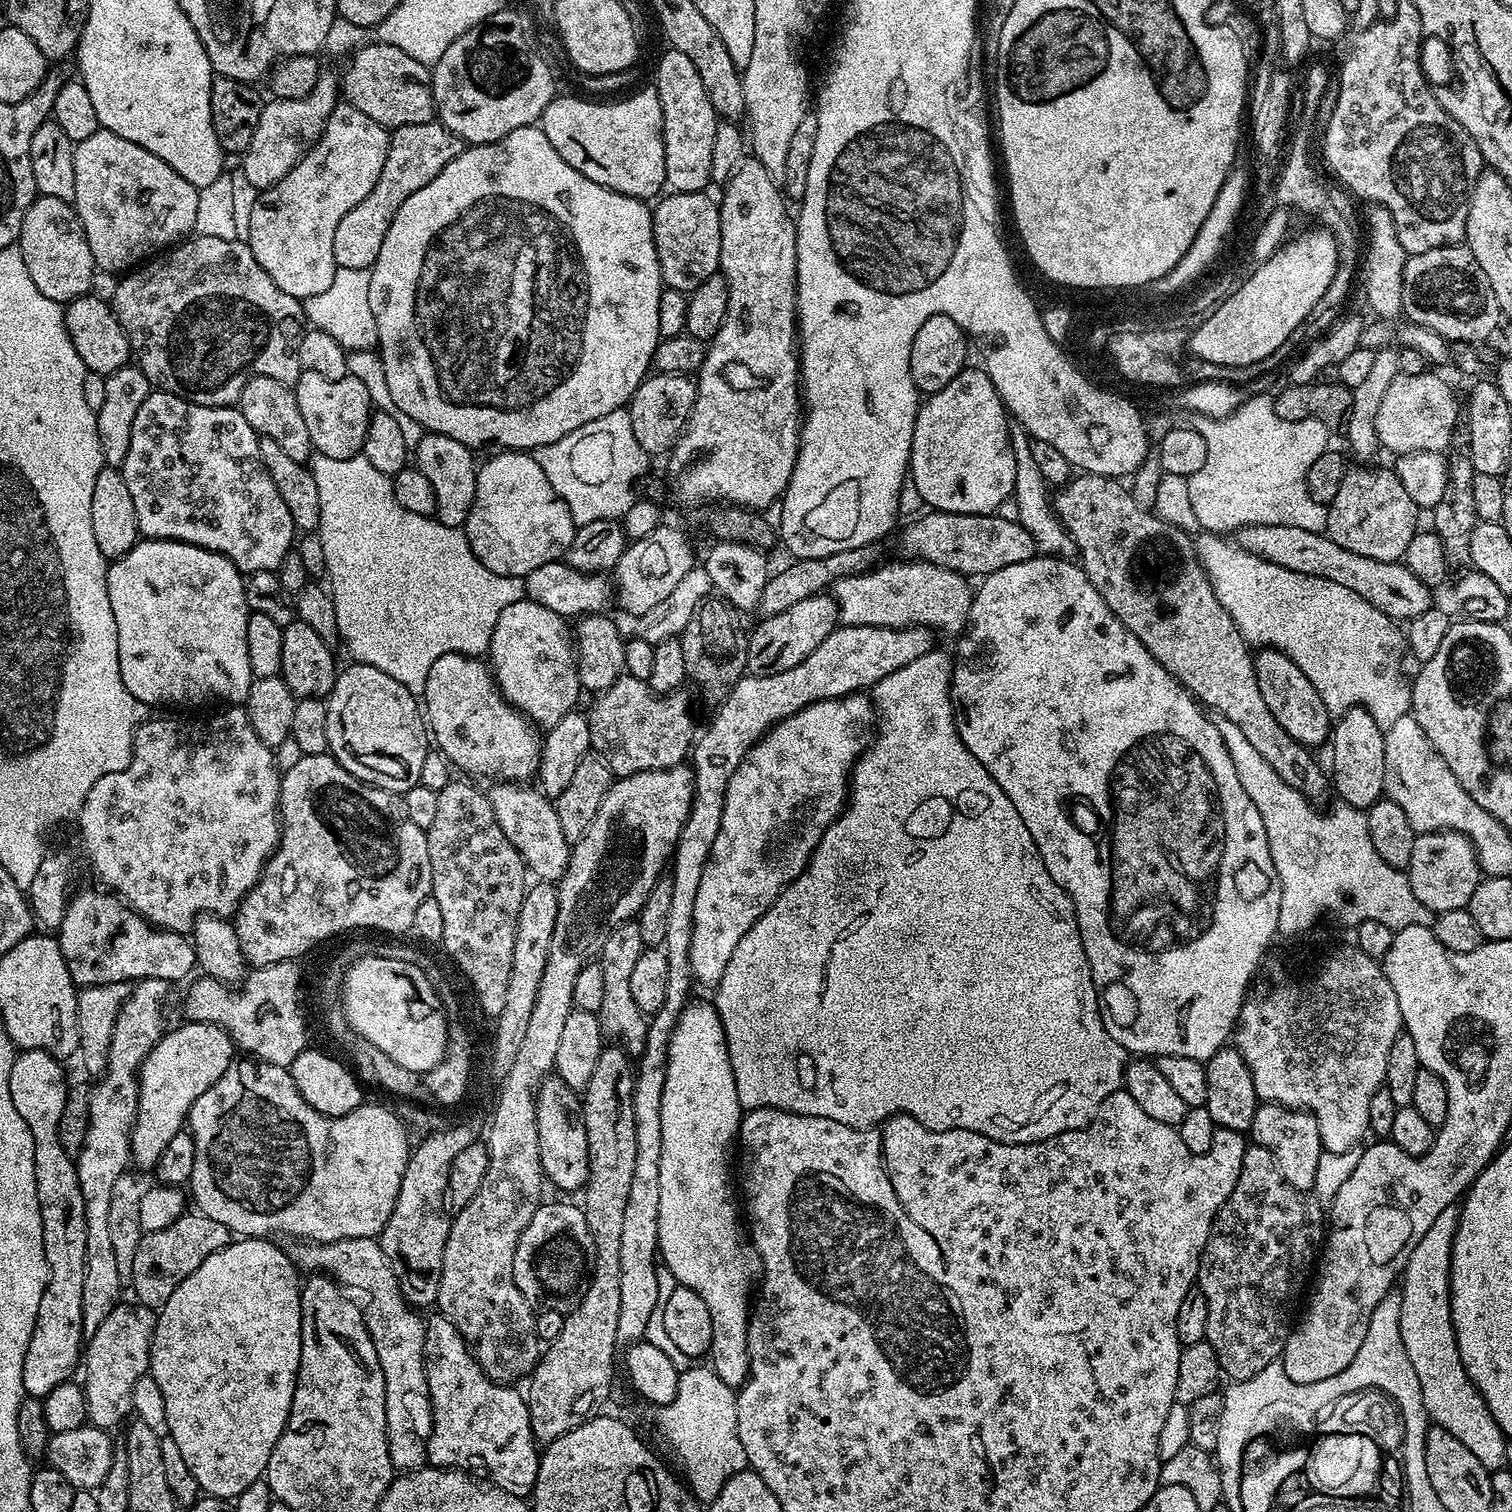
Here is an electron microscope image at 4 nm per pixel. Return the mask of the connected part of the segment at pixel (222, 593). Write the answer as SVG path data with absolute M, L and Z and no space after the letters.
M151 538L141 539L125 554L125 556L113 559L109 564L112 565L110 565L109 568L107 565L106 568L108 593L110 594L108 611L114 614L114 622L118 622L118 662L120 663L120 673L122 674L122 682L126 686L126 690L130 690L130 694L134 694L134 698L138 698L141 705L144 706L148 706L148 704L180 704L183 700L225 700L225 705L228 706L243 705L244 699L248 697L248 691L250 690L254 677L250 670L250 654L246 650L246 622L250 615L250 605L248 602L248 593L246 591L246 580L240 571L238 571L238 569L236 569L222 554L200 548L196 544L181 544L178 540L153 540Z

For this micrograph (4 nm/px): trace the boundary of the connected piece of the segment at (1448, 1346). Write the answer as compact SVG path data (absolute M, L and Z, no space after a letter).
M1455 1207L1442 1210L1442 1214L1434 1218L1434 1226L1430 1226L1430 1230L1426 1230L1426 1234L1422 1234L1422 1238L1415 1241L1407 1253L1408 1265L1402 1268L1404 1285L1399 1289L1402 1294L1400 1329L1402 1342L1406 1346L1406 1358L1410 1358L1410 1366L1414 1366L1414 1374L1418 1374L1418 1386L1422 1386L1422 1402L1424 1409L1428 1411L1429 1421L1435 1427L1454 1434L1454 1438L1458 1438L1458 1442L1468 1447L1470 1454L1474 1454L1474 1458L1478 1458L1478 1462L1482 1462L1482 1466L1486 1466L1489 1472L1493 1473L1505 1467L1506 1446L1509 1441L1498 1426L1498 1422L1494 1422L1494 1416L1490 1414L1482 1394L1466 1374L1466 1366L1462 1366L1462 1358L1458 1354L1448 1297L1448 1268L1452 1265L1452 1239L1456 1233L1457 1215Z

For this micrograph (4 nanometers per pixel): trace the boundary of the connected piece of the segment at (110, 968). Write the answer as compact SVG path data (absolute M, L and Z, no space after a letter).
M115 899L109 902L108 908L116 916L79 916L78 913L72 912L73 910L65 911L58 929L58 939L64 961L68 963L68 973L71 974L73 981L80 986L91 986L141 980L173 982L172 980L180 980L183 976L191 977L192 968L194 972L197 967L191 939L179 932L170 932L149 924L139 911L133 910L123 899Z

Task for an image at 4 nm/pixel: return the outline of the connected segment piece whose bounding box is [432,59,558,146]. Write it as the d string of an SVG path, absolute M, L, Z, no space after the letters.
M547 59L541 64L532 64L532 76L528 76L528 84L524 84L524 88L516 88L512 96L504 96L504 100L480 100L480 92L472 92L472 84L456 84L456 92L452 92L452 84L440 84L433 79L432 97L439 123L468 146L495 144L514 130L535 125L543 117L546 106L558 95L556 80L550 68Z

